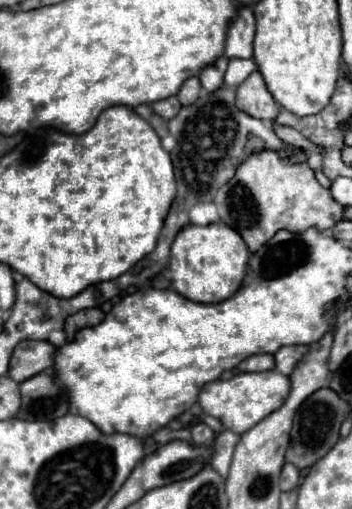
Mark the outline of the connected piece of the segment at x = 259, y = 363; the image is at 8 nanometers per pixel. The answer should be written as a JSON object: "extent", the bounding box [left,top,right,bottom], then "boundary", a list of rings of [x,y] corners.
{"extent":[237,355,275,371],"boundary":[[[251,355],[237,365],[239,371],[269,371],[275,367],[273,355]]]}

